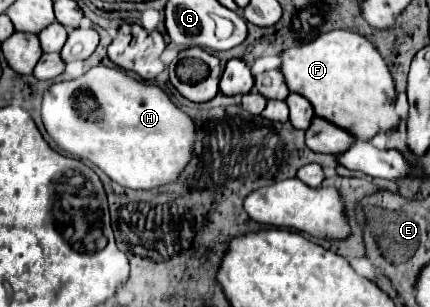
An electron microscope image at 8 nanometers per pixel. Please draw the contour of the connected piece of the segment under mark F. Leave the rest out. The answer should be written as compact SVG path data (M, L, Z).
M352 30L324 32L310 42L286 48L280 54L280 62L288 90L306 96L316 116L354 132L358 140L370 140L378 130L398 126L400 116L394 110L394 80L378 50L364 36Z

